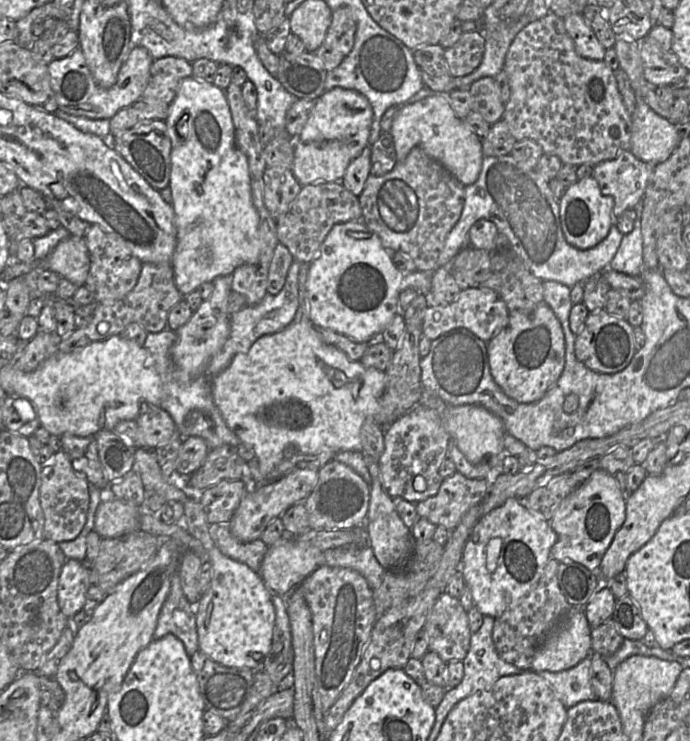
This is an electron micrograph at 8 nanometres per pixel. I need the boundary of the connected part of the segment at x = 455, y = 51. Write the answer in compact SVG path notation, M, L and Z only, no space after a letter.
M481 30L462 33L460 39L445 49L449 74L462 77L472 73L480 65L485 51L485 38Z

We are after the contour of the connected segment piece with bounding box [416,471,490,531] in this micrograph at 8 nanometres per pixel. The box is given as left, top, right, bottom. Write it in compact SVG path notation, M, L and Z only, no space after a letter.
M457 471L443 478L438 492L416 503L419 517L452 531L464 514L486 496L490 479L469 479Z

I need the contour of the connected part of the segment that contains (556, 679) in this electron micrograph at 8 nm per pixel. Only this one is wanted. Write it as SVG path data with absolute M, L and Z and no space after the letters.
M591 653L575 667L560 671L537 672L552 689L556 698L570 709L582 701L594 701L597 697L591 684Z

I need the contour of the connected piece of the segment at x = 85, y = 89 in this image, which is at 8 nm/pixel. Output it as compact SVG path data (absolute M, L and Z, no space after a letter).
M79 47L67 57L53 59L48 65L48 72L58 109L73 116L110 120L119 110L129 107L141 98L149 82L153 61L144 47L132 48L118 72L116 84L110 88L101 88L95 83Z

